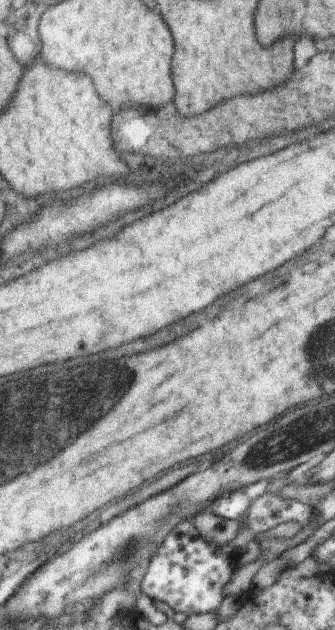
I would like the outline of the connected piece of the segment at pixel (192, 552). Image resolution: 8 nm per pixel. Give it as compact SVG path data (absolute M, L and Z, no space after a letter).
M189 520L183 521L168 537L154 556L152 565L143 576L144 592L151 598L166 602L175 612L187 612L191 614L210 613L223 604L223 586L231 582L235 569L231 566L231 555L215 554L215 549L201 538L201 532L197 526Z

